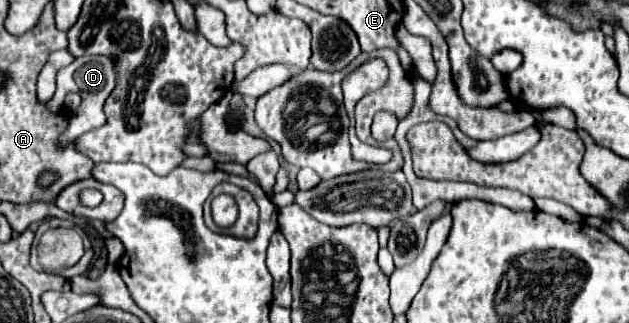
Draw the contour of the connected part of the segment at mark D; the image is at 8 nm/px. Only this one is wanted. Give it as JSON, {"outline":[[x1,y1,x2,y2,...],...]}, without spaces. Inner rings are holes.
{"outline":[[82,56,82,58,76,58,70,66,64,66,58,70,56,76,56,92,52,99,47,102,47,108,51,112,61,110,66,94,70,92,76,92,82,96,82,104,76,108,76,112,70,116,70,122,68,122,68,128,66,132,60,136,58,144,60,146,68,146,72,140,76,140,80,134,92,130,92,128,98,128,106,122,106,116,104,116,104,102,106,98,110,96,110,92,114,90,116,86,116,76,114,76,114,62,106,56]]}

